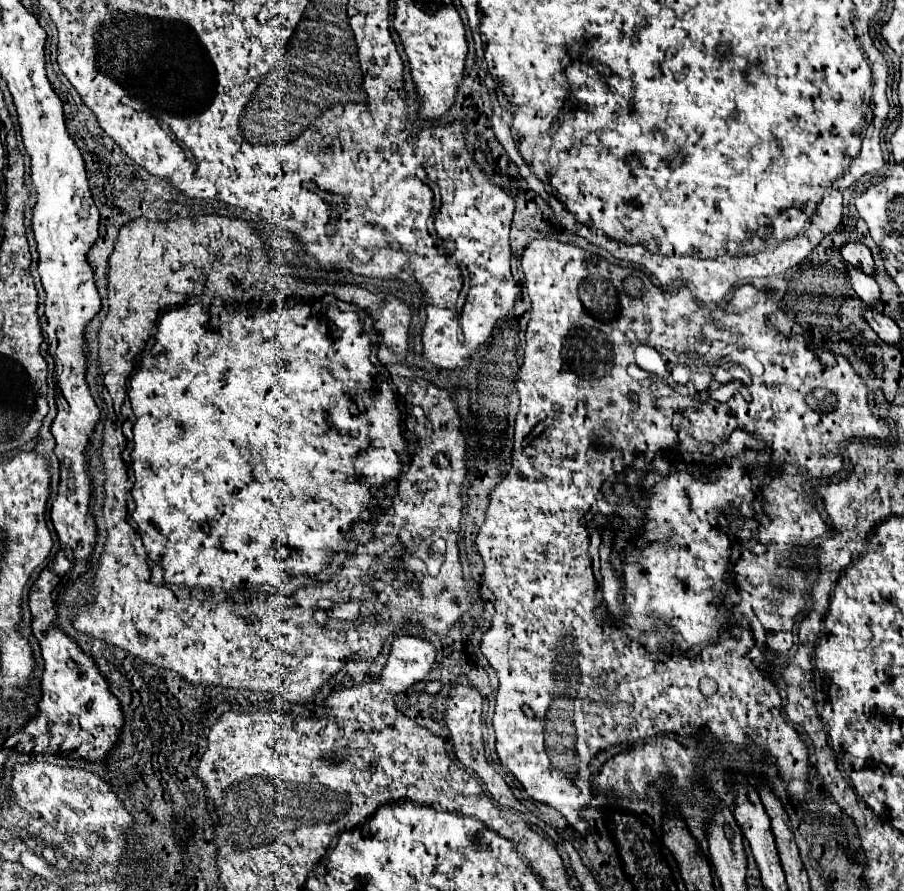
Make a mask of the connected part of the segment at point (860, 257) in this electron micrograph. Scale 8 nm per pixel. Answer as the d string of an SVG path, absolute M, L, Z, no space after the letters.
M847 243L841 247L841 255L849 265L855 265L859 271L873 275L875 273L875 263L873 263L873 255L869 251L869 247L865 247L863 243Z

